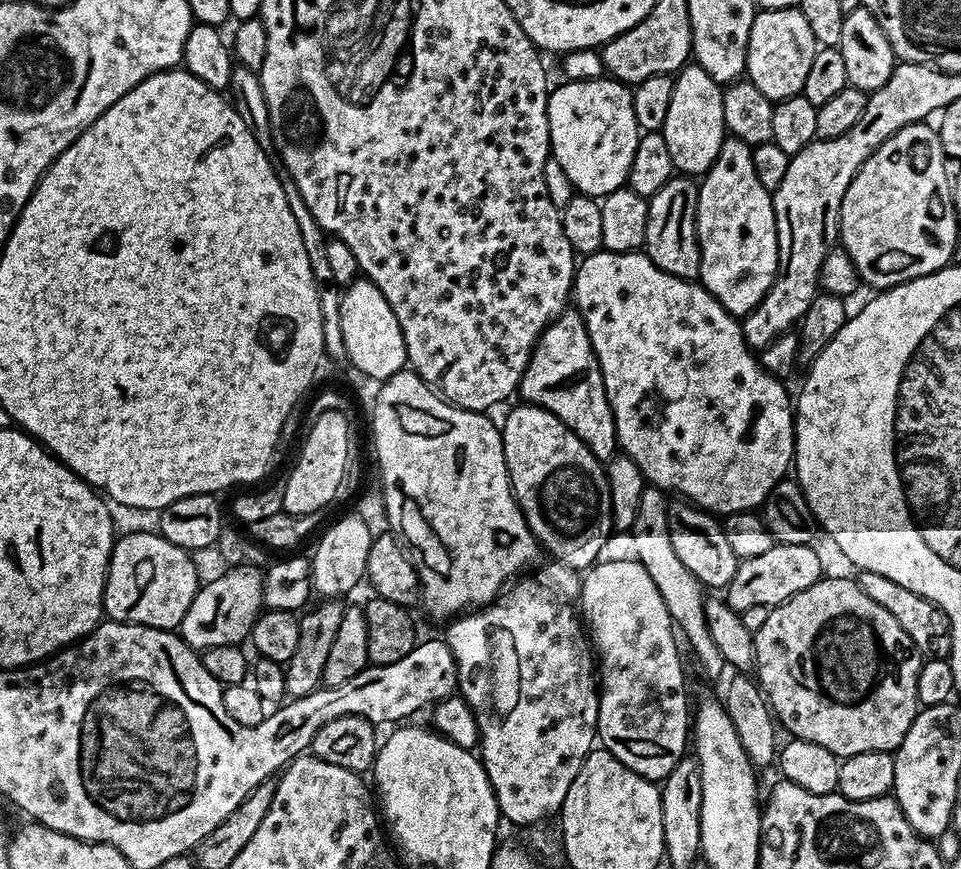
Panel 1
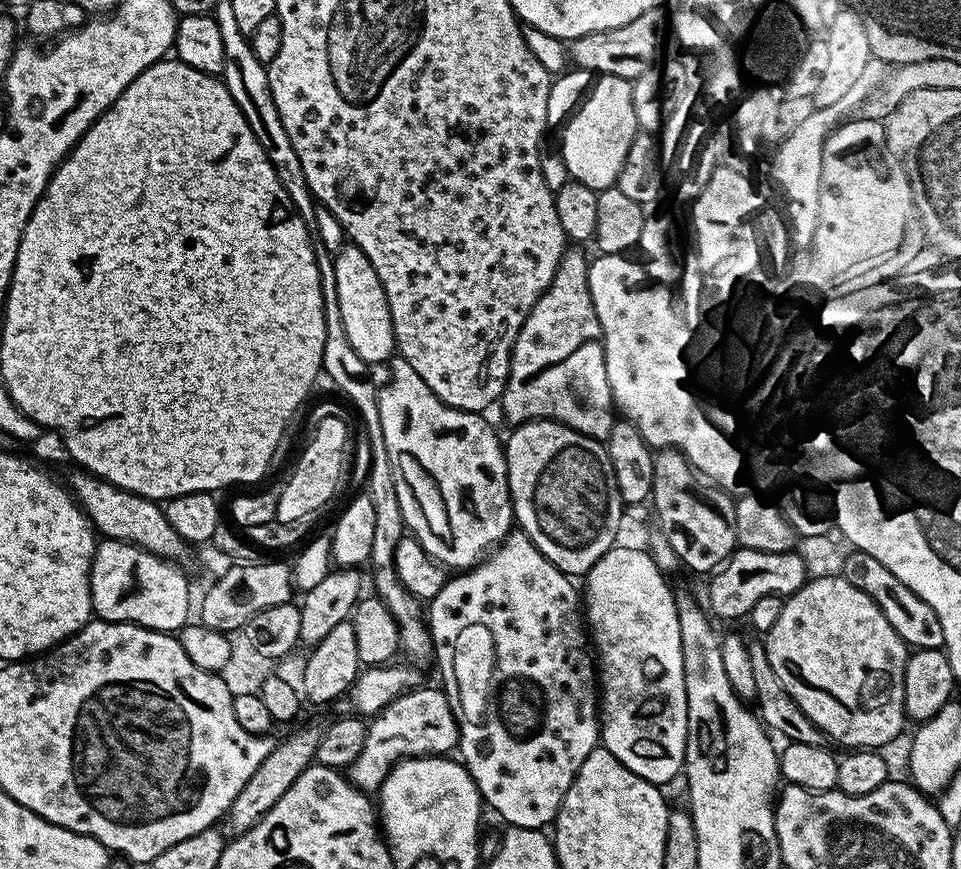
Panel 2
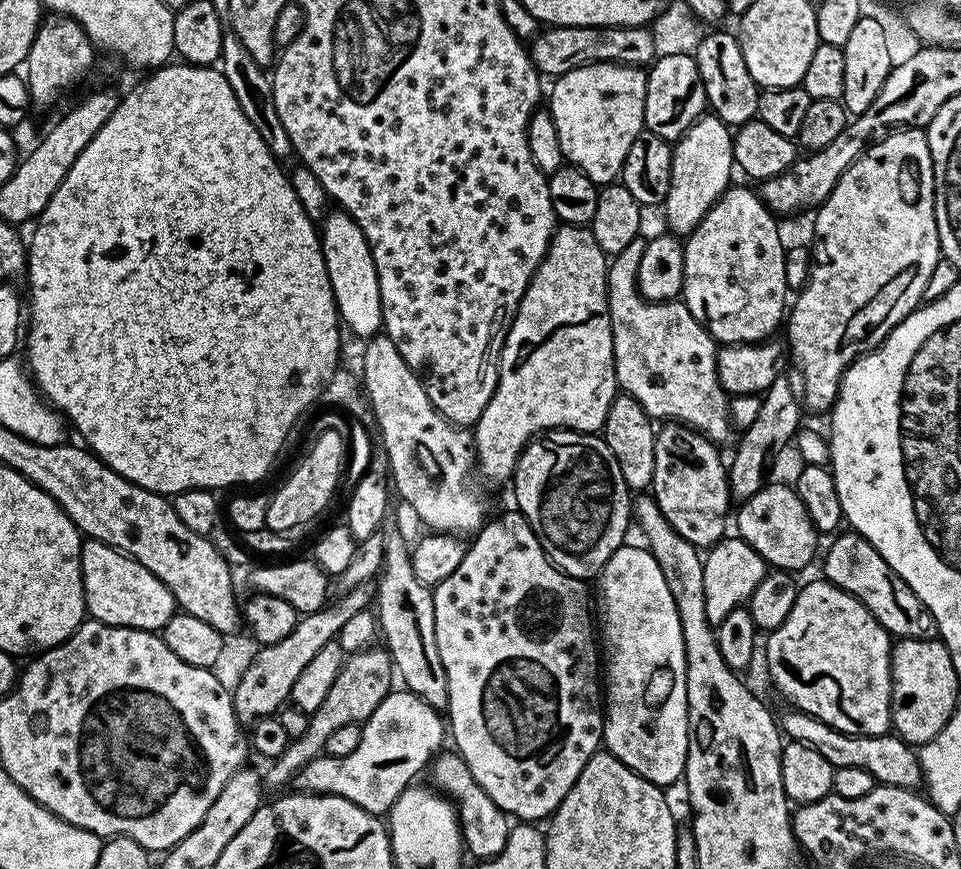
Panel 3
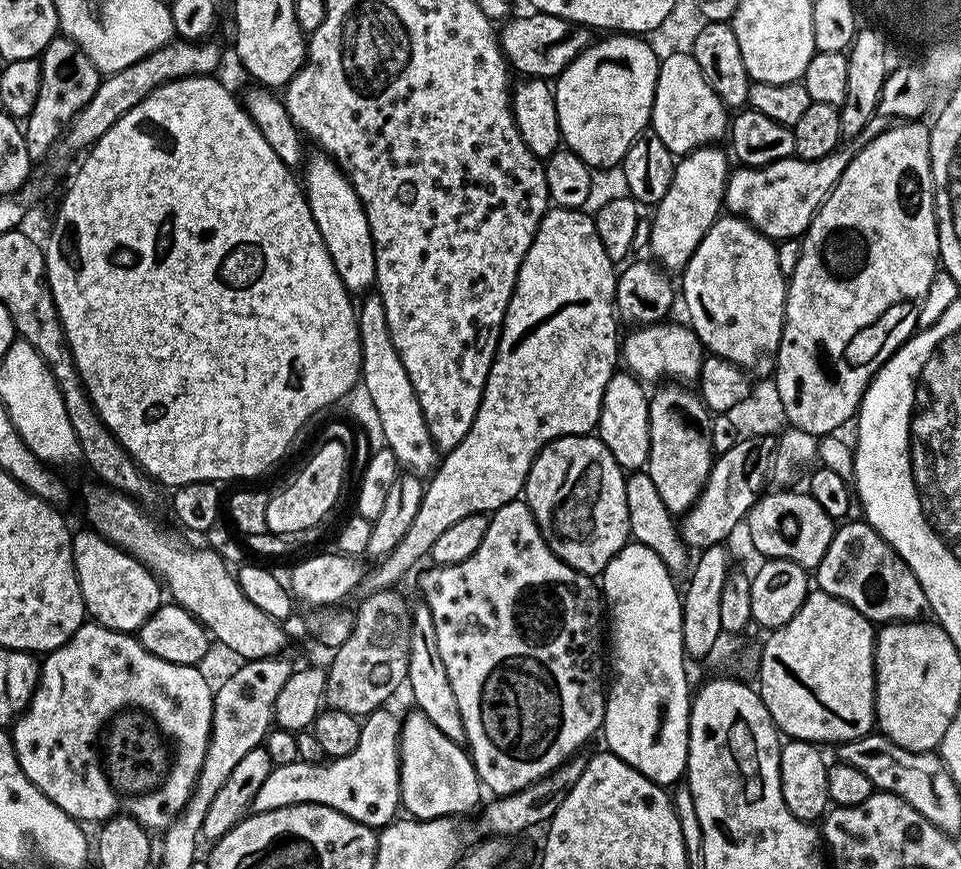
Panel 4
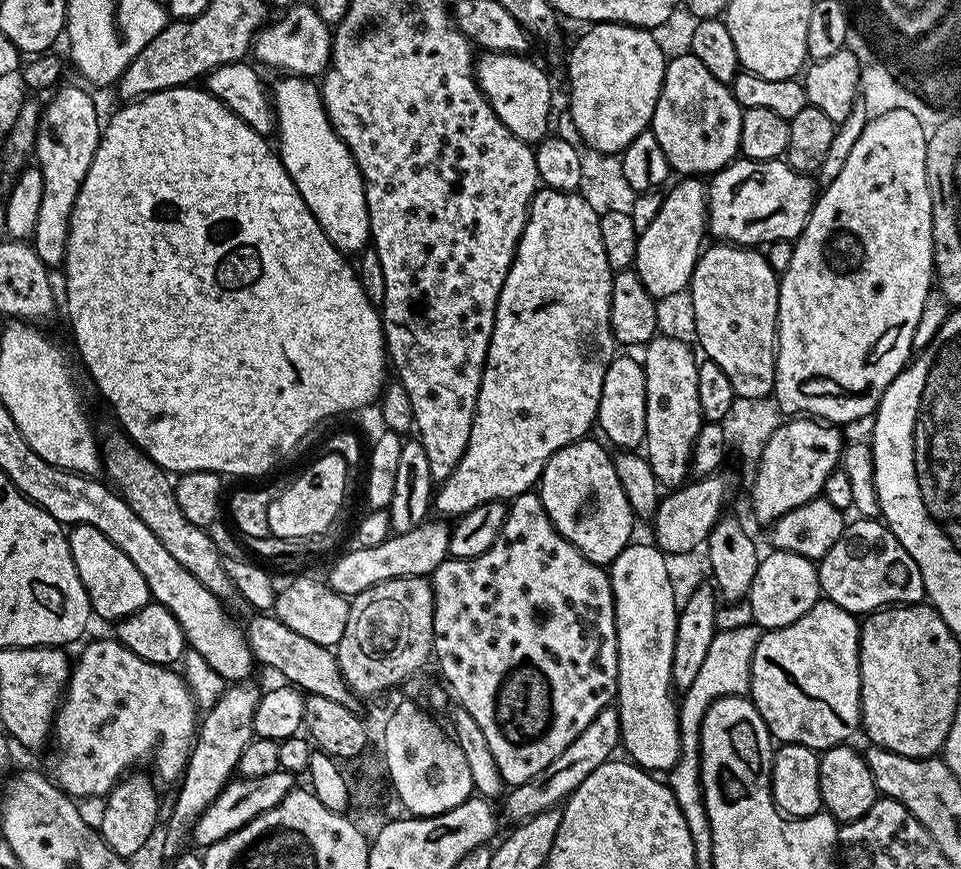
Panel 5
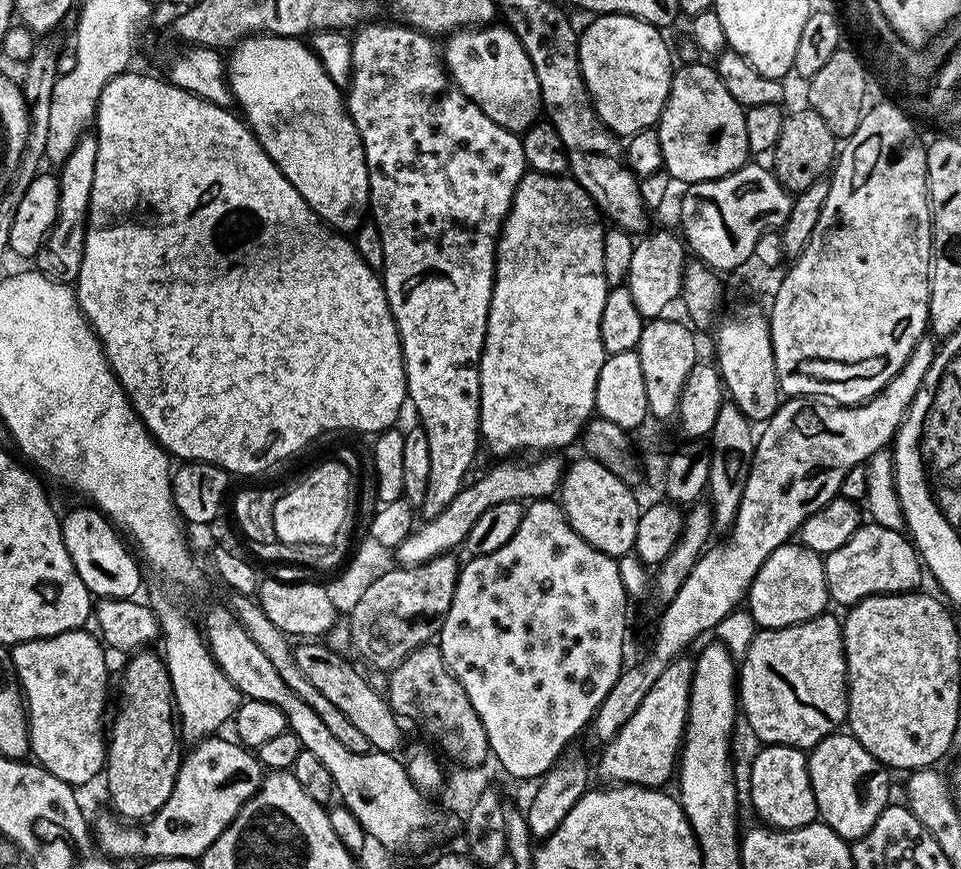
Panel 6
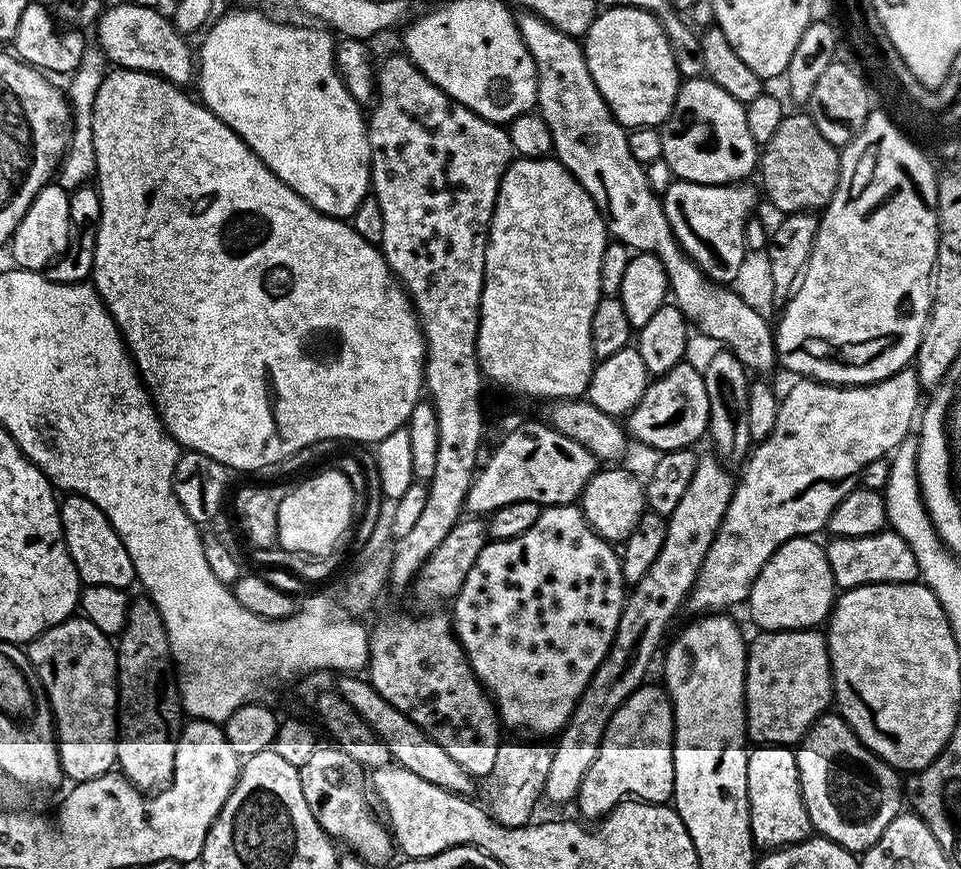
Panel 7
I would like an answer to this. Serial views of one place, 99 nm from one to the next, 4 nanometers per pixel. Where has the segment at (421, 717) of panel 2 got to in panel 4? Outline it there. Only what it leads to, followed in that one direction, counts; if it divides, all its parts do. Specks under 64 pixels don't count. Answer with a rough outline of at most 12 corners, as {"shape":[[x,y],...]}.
{"shape":[[371,712],[350,754],[275,765],[253,813],[321,804],[397,819],[401,717]]}

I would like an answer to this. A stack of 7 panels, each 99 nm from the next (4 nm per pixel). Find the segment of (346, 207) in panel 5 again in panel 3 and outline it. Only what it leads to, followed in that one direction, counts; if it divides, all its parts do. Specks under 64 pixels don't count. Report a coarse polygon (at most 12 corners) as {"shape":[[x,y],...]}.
{"shape":[[343,210],[318,228],[343,326],[381,331],[378,270],[362,226]]}

